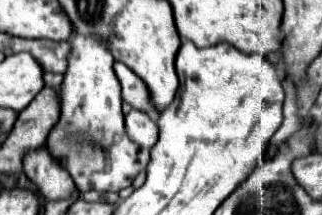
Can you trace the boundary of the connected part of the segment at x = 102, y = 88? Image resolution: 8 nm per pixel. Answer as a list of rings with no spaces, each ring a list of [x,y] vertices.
[[[73,35],[71,45],[69,67],[59,89],[61,119],[49,133],[47,149],[71,173],[81,193],[91,189],[119,193],[147,167],[149,151],[137,147],[125,135],[121,85],[113,71],[113,55],[97,43],[97,37]]]

